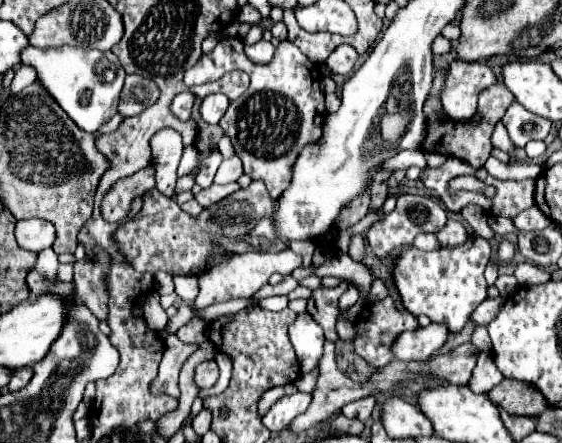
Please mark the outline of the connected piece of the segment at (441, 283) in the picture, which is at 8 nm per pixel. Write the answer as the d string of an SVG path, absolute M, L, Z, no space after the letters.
M471 235L459 247L443 247L435 251L421 251L405 247L391 269L393 283L399 291L401 303L409 313L427 315L431 321L447 323L453 333L461 331L471 313L487 299L487 281L483 277L485 265L491 257L491 247L485 239Z

